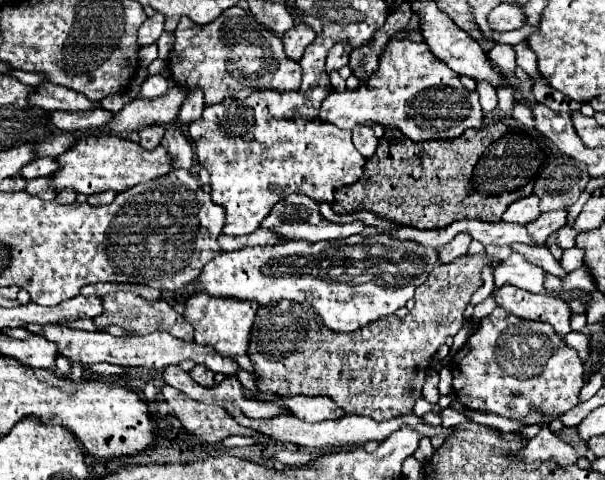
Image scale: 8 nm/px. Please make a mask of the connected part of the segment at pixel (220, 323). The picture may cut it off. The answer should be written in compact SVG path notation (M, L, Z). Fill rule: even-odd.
M195 292L185 302L183 318L191 322L195 328L195 342L213 346L221 356L241 356L247 354L249 346L249 334L253 328L255 312L259 304L251 300L235 300L235 298L215 298L207 296L207 292Z

